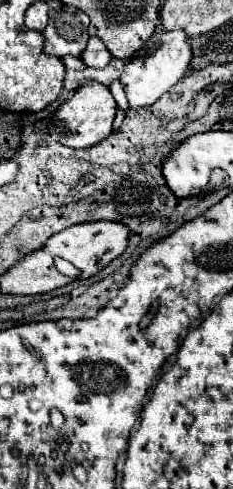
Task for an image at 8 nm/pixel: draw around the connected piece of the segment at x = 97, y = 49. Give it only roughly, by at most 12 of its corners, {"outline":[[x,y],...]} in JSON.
{"outline":[[91,37],[81,61],[87,67],[105,67],[113,55],[103,41]]}

